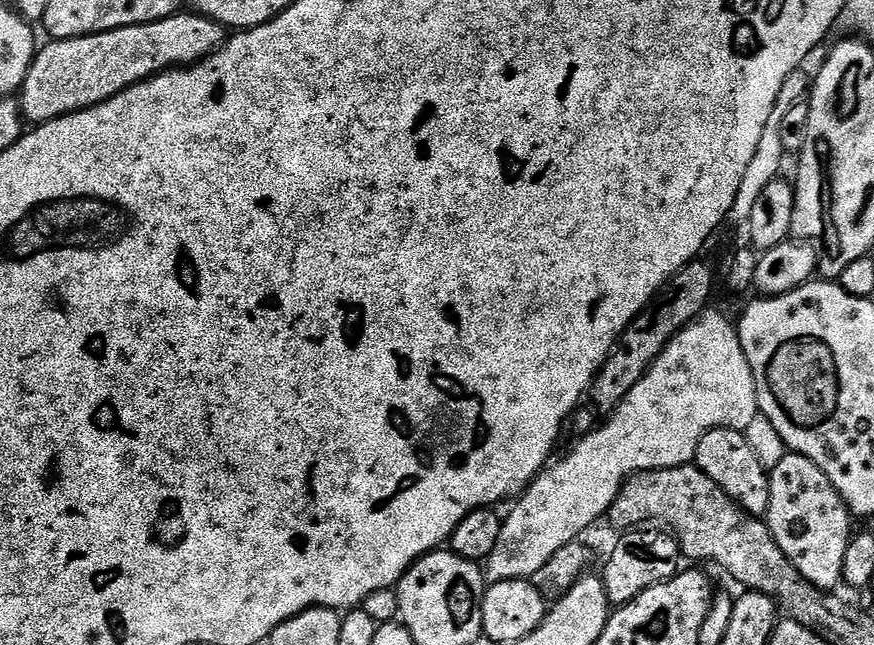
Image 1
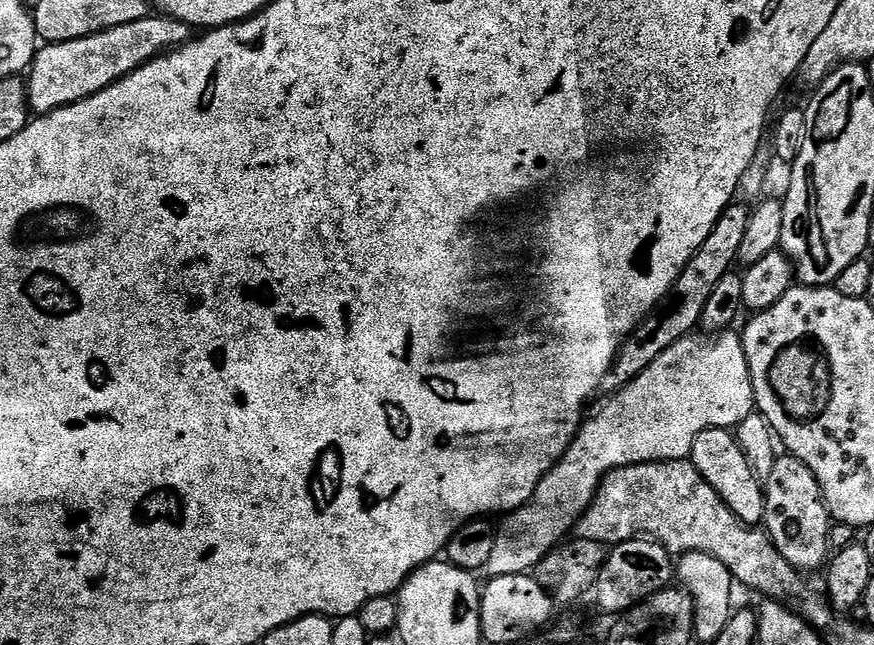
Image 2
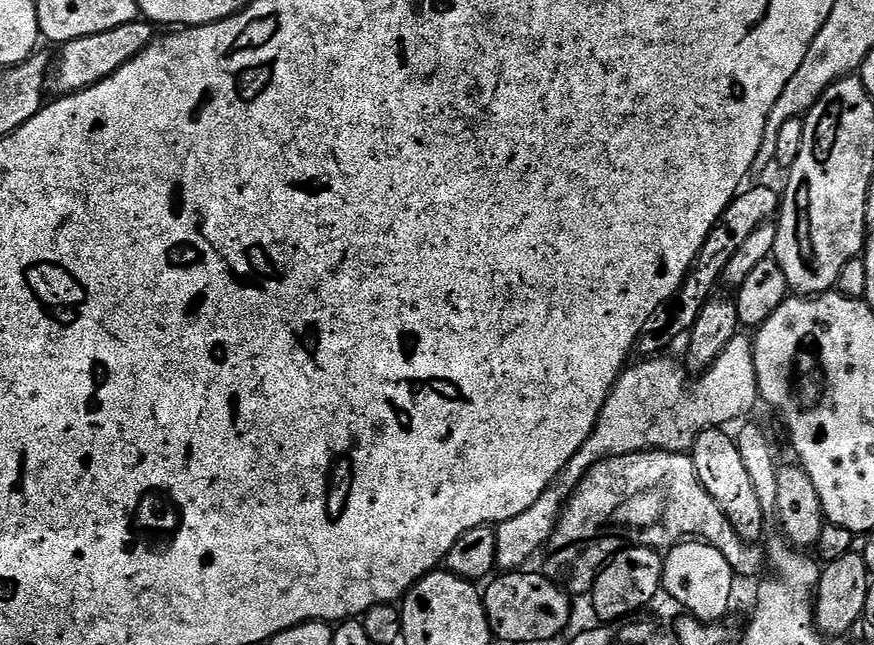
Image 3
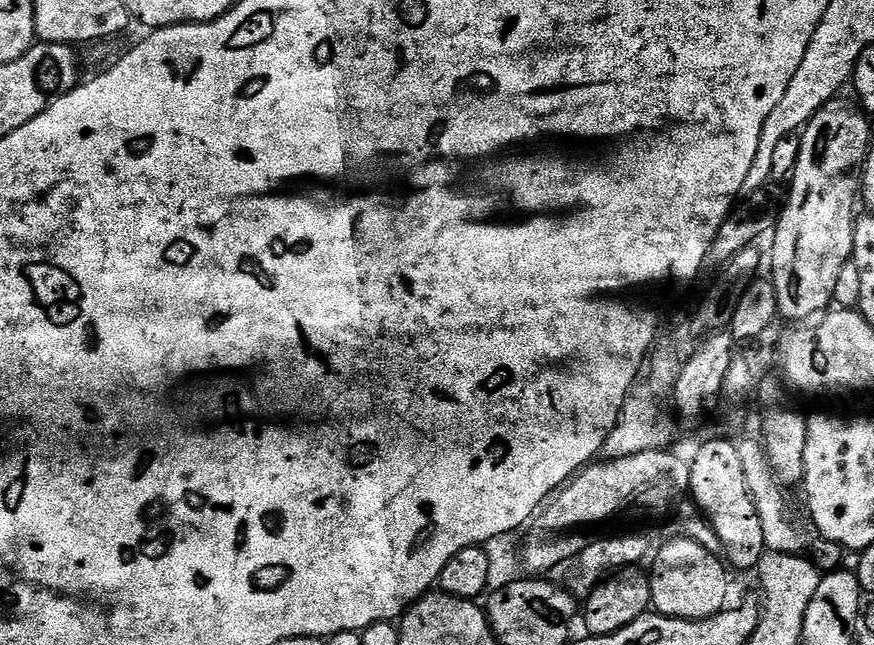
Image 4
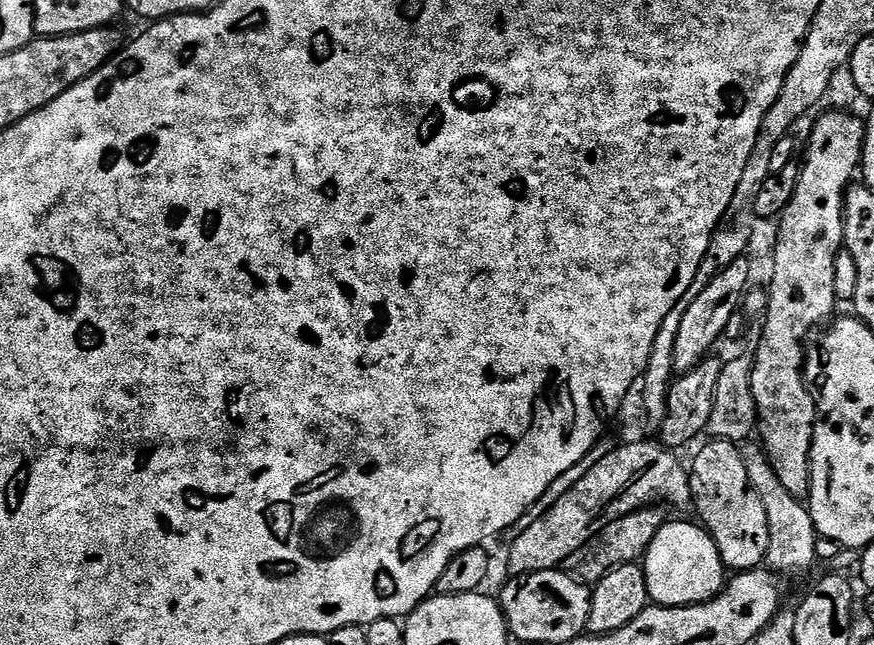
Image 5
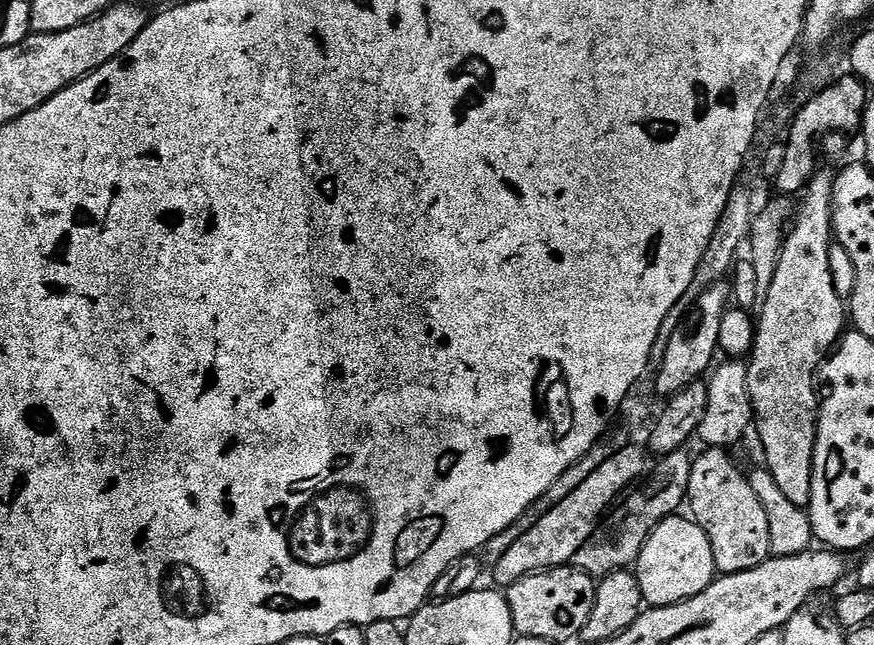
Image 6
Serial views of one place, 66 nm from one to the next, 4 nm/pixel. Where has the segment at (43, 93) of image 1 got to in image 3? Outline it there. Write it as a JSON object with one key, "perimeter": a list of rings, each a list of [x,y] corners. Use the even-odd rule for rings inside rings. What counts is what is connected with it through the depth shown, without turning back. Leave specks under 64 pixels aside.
{"perimeter":[[[137,22],[106,30],[106,34],[94,34],[78,38],[59,49],[60,65],[54,68],[54,84],[64,94],[81,92],[84,88],[102,82],[107,76],[113,76],[126,62],[130,62],[139,52],[144,51],[154,39],[153,25],[148,22]]]}

